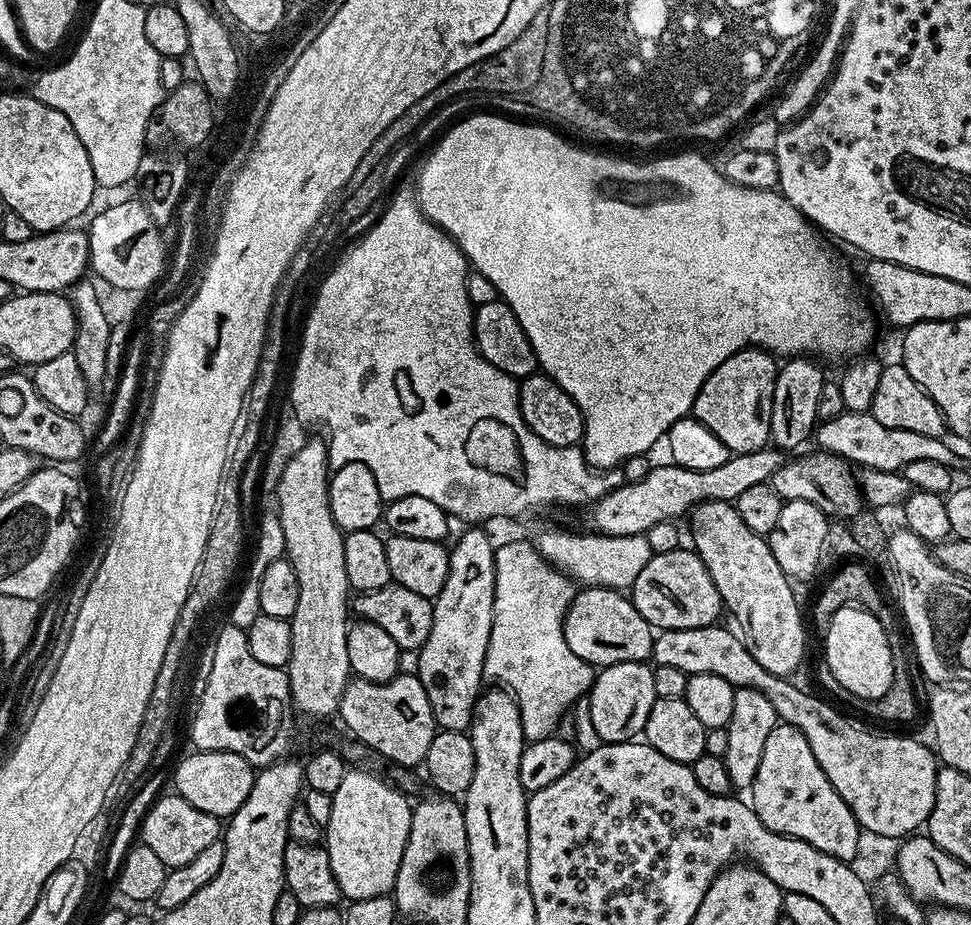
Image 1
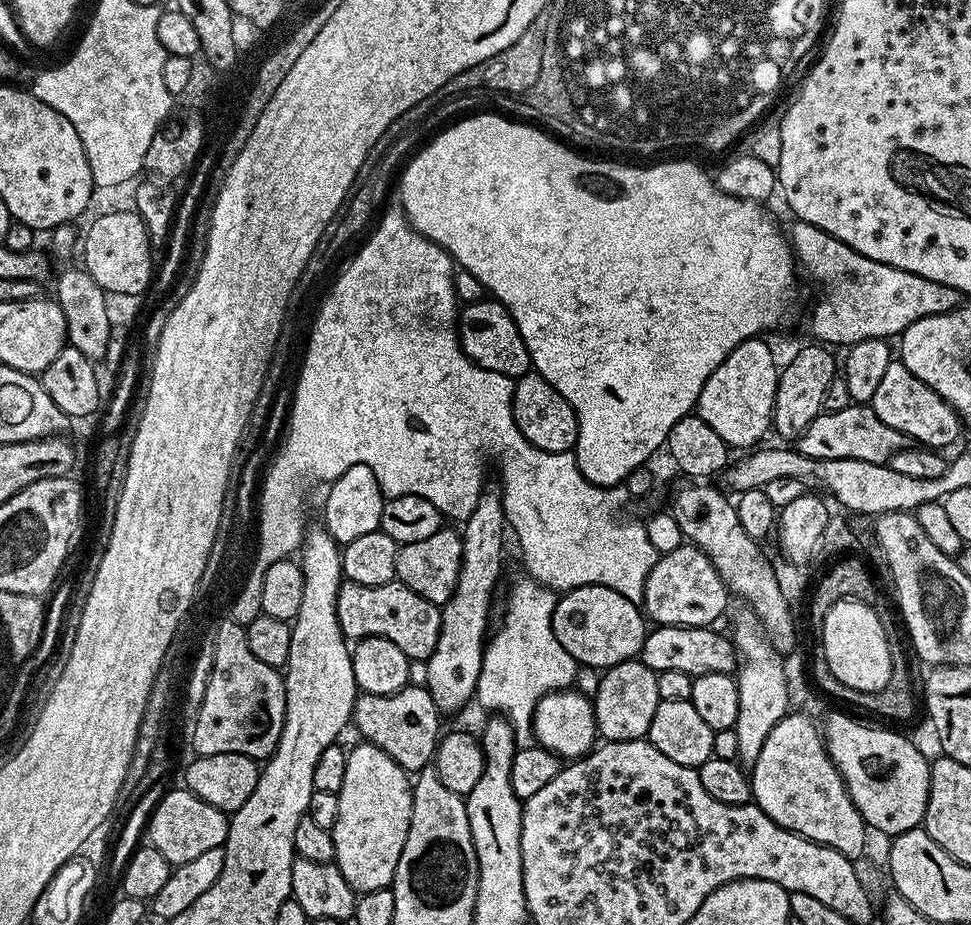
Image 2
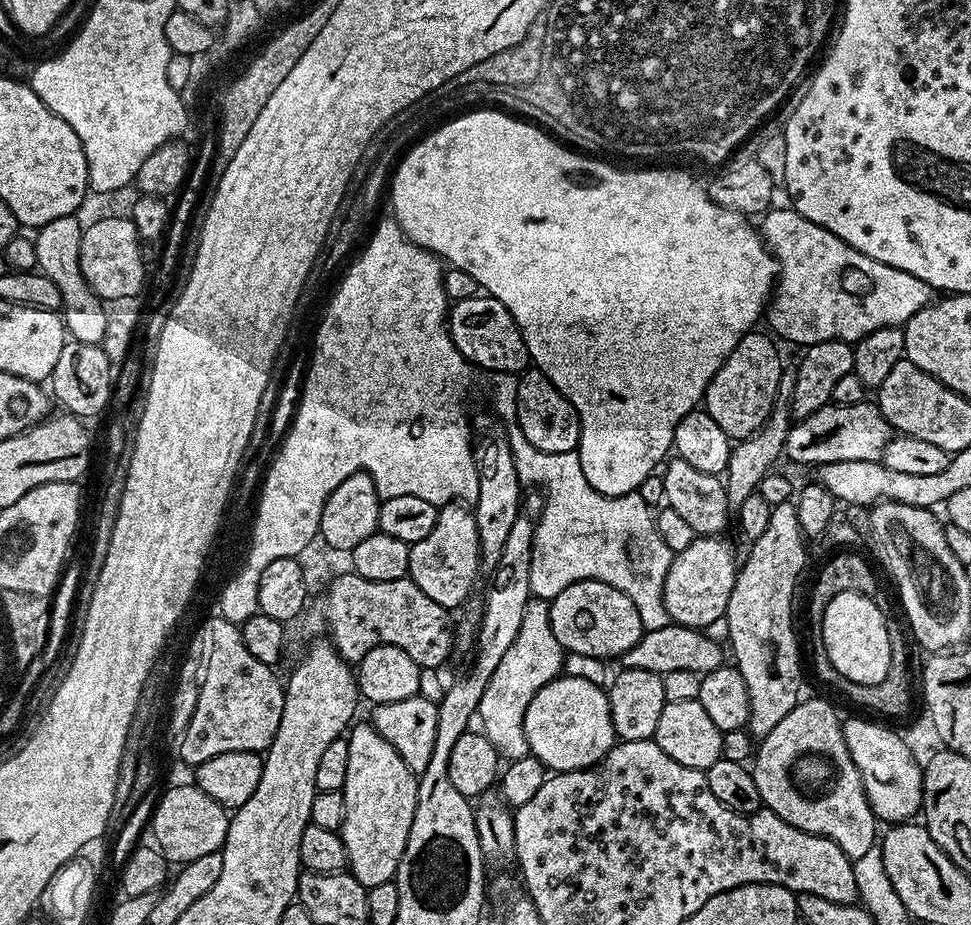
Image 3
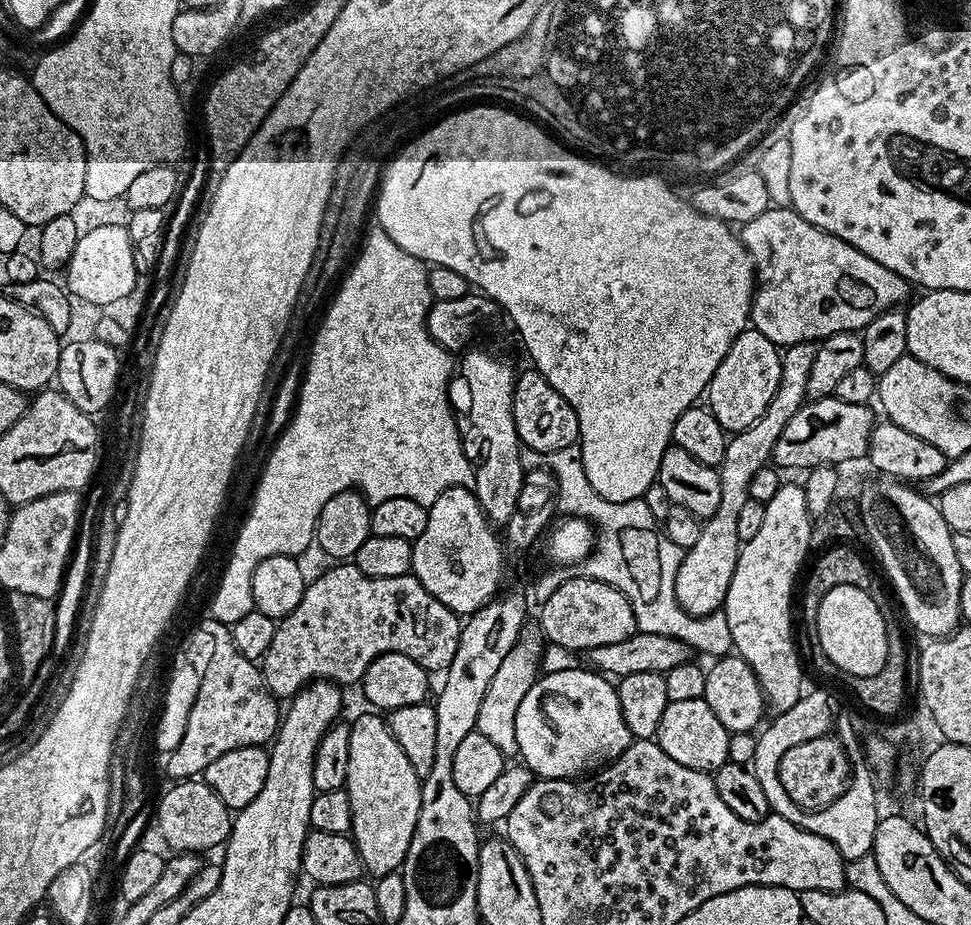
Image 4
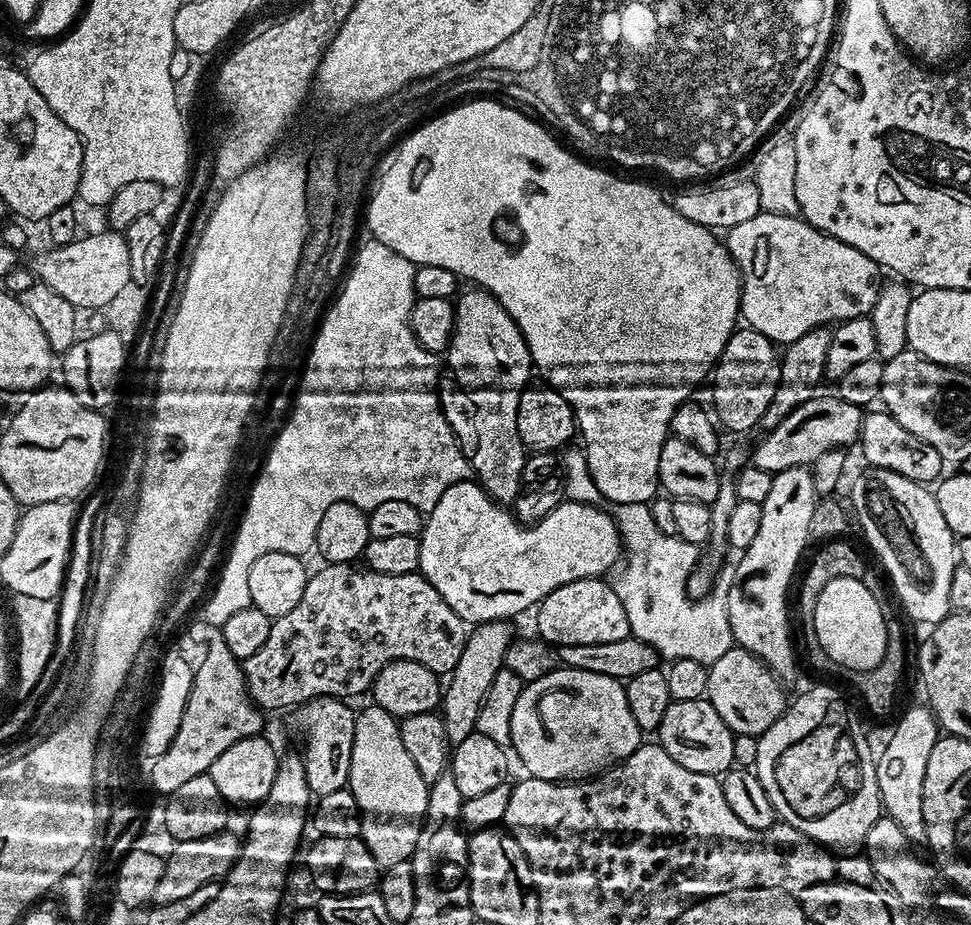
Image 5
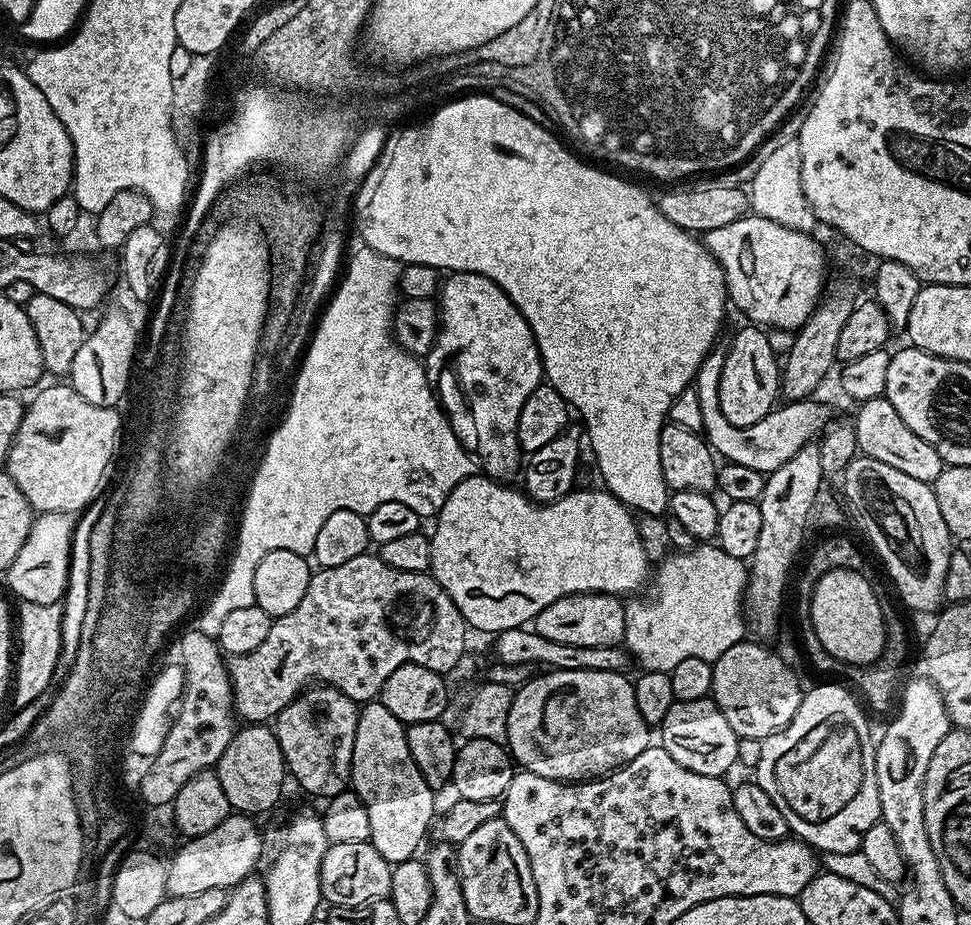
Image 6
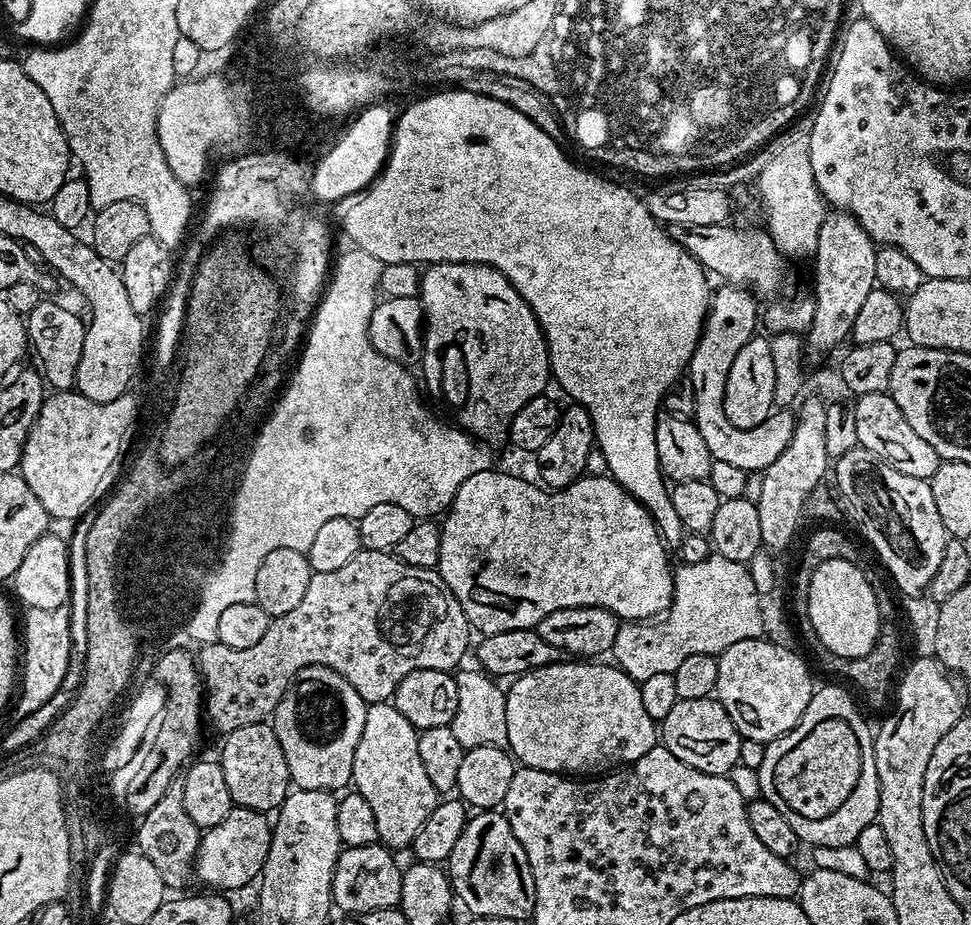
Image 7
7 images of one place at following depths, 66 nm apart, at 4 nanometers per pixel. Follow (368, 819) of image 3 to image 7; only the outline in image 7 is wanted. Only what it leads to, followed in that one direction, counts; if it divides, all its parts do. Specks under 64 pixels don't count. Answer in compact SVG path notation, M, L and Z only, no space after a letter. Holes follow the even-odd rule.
M395 703L368 706L366 726L362 726L362 738L358 738L358 750L354 750L352 784L374 809L379 843L389 850L412 845L418 830L435 810L438 793L422 767L422 758L418 758L418 730L398 714Z

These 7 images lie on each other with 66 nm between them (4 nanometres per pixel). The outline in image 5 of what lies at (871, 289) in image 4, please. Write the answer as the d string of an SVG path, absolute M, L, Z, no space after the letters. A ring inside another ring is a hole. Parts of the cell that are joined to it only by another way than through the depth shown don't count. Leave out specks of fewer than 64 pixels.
M761 210L757 216L727 229L726 247L740 267L740 314L743 323L758 330L777 346L787 346L810 330L835 326L843 320L868 316L882 287L882 269L862 250L846 246L838 238L819 232L799 215L770 214Z

